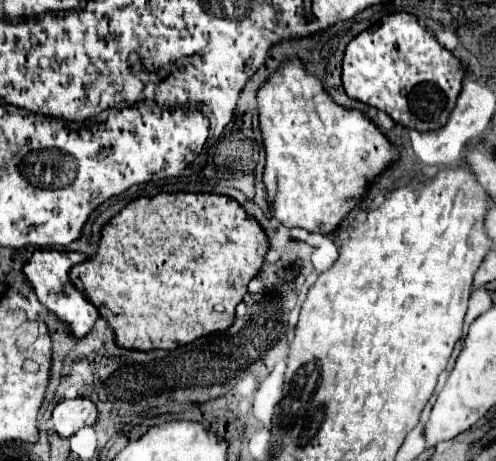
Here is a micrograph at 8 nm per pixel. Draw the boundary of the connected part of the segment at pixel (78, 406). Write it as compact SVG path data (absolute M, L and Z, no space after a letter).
M83 397L65 399L55 405L51 419L59 437L71 437L79 429L87 425L95 425L97 409L89 399L83 399Z

